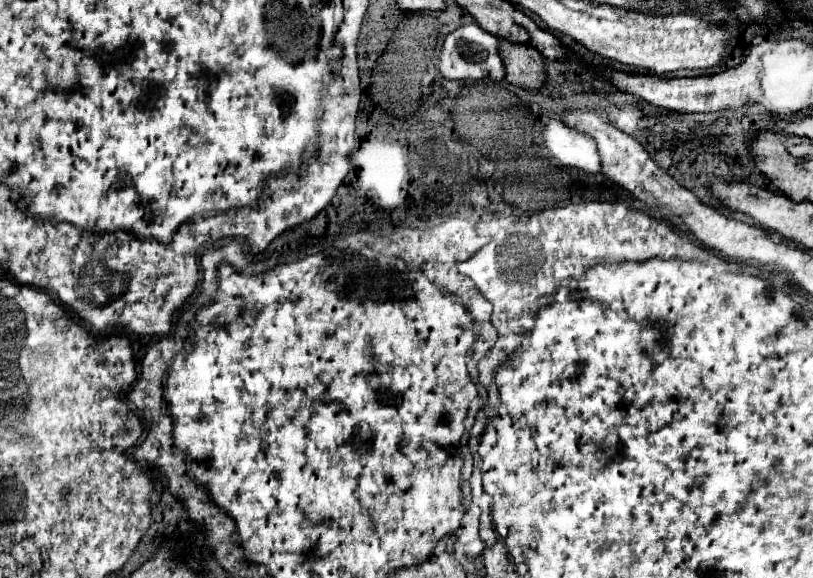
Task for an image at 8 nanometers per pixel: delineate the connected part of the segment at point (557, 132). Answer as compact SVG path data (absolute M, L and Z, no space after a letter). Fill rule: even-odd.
M548 119L544 123L544 127L542 127L542 145L548 149L548 155L562 167L576 167L576 169L582 169L586 173L598 173L600 171L600 155L598 155L594 139L562 125L556 119Z

